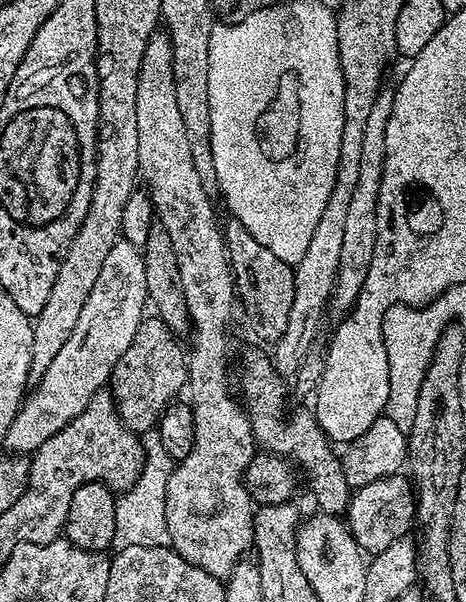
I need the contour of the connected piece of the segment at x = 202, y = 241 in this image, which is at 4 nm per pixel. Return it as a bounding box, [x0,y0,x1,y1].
[137,34,255,578]

